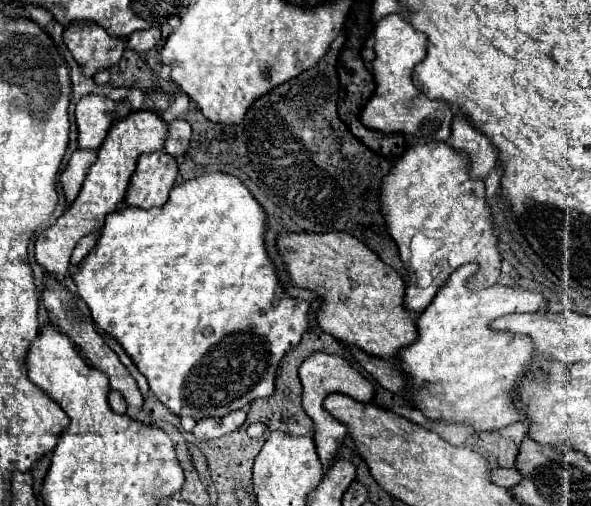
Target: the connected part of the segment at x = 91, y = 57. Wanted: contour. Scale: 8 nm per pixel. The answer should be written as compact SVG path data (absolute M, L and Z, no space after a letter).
M72 22L64 30L64 42L78 64L84 66L86 76L94 76L100 68L116 64L124 52L124 40L110 36L94 22Z

